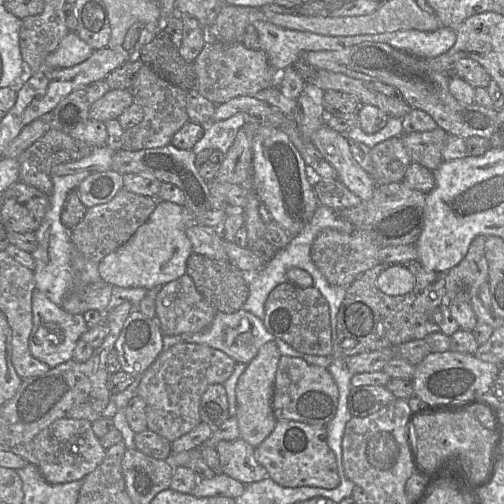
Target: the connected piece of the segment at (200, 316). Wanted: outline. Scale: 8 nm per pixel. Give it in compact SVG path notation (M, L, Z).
M187 273L159 288L155 311L162 334L169 336L203 332L211 326L217 313L217 310L197 290Z

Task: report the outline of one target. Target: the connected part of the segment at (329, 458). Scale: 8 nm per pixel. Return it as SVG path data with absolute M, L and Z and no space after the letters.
M277 420L274 430L255 448L255 457L267 471L267 477L287 488L318 487L335 489L340 479L334 452L327 443L327 426L314 425L293 420Z

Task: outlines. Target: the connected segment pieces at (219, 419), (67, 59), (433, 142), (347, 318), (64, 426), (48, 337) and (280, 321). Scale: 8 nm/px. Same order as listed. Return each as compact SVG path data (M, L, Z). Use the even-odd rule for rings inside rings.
M221 384L210 385L201 397L200 419L202 423L217 429L228 419L228 398L225 388Z
M70 31L60 42L57 49L45 59L48 69L70 68L87 60L94 50L84 42L76 32Z
M437 127L431 131L402 134L401 139L412 162L434 171L443 162L442 151L447 135Z
M418 260L381 263L362 273L348 286L337 314L337 340L342 356L347 358L385 347L394 347L440 332L440 326L434 321L434 313L440 311L440 305L445 302L445 279L446 273L428 271ZM394 265L402 265L415 277L415 286L407 294L391 296L376 287L378 276Z
M61 418L40 431L33 439L33 453L38 460L38 469L51 484L83 480L103 461L106 449L92 431L89 421Z
M37 289L32 295L32 314L33 328L29 337L29 349L33 357L50 368L71 360L77 341L88 330L83 315L66 312Z
M289 281L281 283L270 292L264 311L264 326L275 337L304 354L331 355L333 346L329 304L315 286L301 288Z

